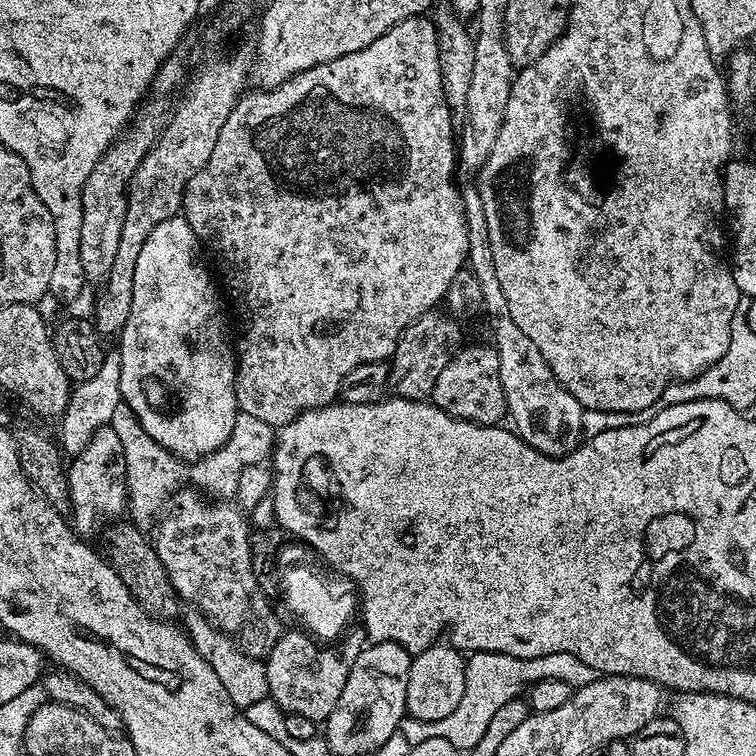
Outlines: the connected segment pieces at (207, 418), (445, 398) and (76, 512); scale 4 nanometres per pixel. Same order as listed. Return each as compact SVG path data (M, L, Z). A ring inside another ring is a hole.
M183 215L175 216L174 218L170 218L166 222L161 222L159 226L154 226L154 231L150 233L150 238L146 238L146 242L142 242L142 251L138 253L138 266L134 266L134 302L130 306L130 318L126 318L126 326L123 330L120 331L120 335L118 337L118 351L121 356L121 398L123 403L128 404L130 410L134 412L134 414L138 418L138 422L142 424L142 429L146 430L146 434L150 434L150 438L154 438L154 442L158 442L158 446L162 446L167 450L170 454L177 456L179 460L200 460L206 454L210 454L214 450L218 450L218 446L222 446L226 442L226 438L230 438L230 434L234 430L234 422L236 421L237 407L236 407L236 358L234 355L233 345L230 343L230 336L228 340L228 332L224 329L224 312L220 309L220 300L221 297L218 295L217 285L214 283L213 277L210 275L208 277L208 272L206 269L200 265L200 256L201 253L198 251L198 241L196 239L196 235L194 234L194 230L190 230L190 222L184 219Z
M461 347L454 359L446 366L446 370L438 374L438 382L434 382L430 400L437 408L459 420L496 426L503 421L500 419L505 419L506 416L504 391L502 378L498 374L498 354L495 347L487 347Z
M111 427L98 429L86 444L86 448L71 457L66 471L72 499L70 523L77 536L91 538L90 536L96 536L100 531L103 533L109 527L108 520L119 521L127 513L128 487L126 486L125 455L122 454L122 441L114 434Z

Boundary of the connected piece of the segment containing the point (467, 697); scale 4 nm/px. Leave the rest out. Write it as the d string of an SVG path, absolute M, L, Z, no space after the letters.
M474 652L465 661L465 689L454 713L441 720L425 720L419 725L419 739L446 738L455 749L470 752L483 737L483 732L490 726L490 721L499 707L506 702L517 699L528 687L538 681L552 678L566 682L573 690L589 685L600 678L592 667L586 666L570 654L550 654L538 659L524 660L501 652Z

